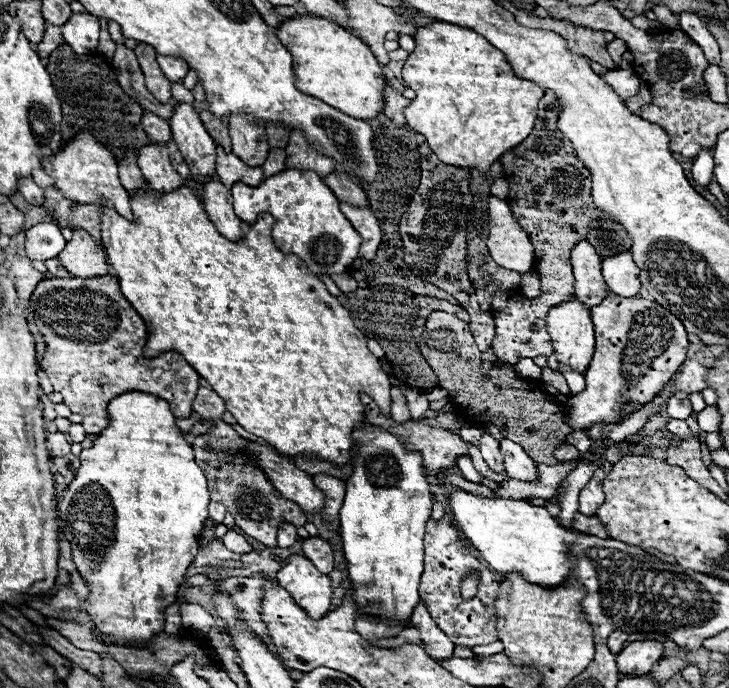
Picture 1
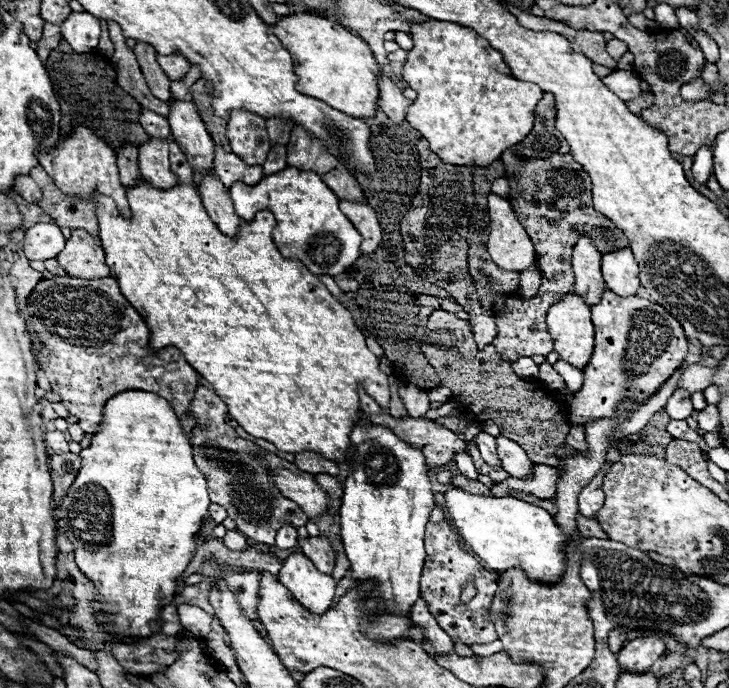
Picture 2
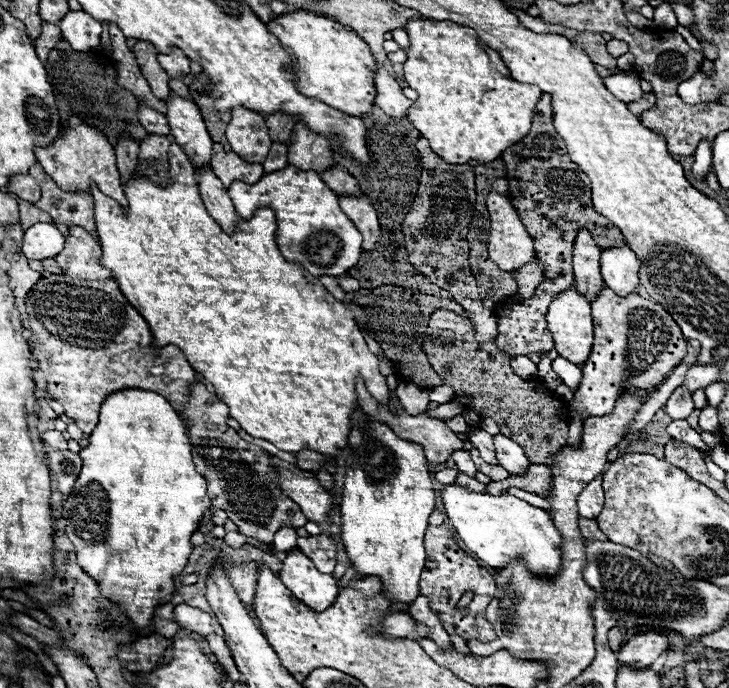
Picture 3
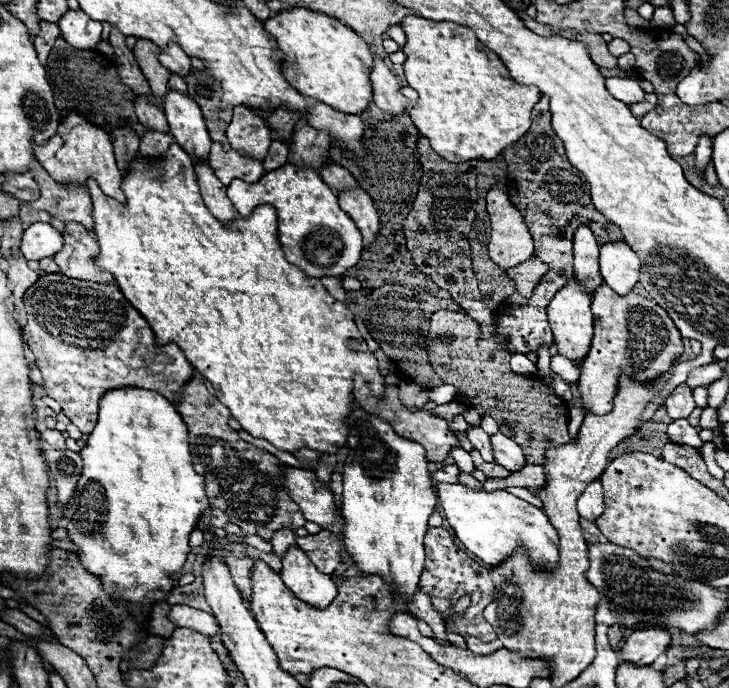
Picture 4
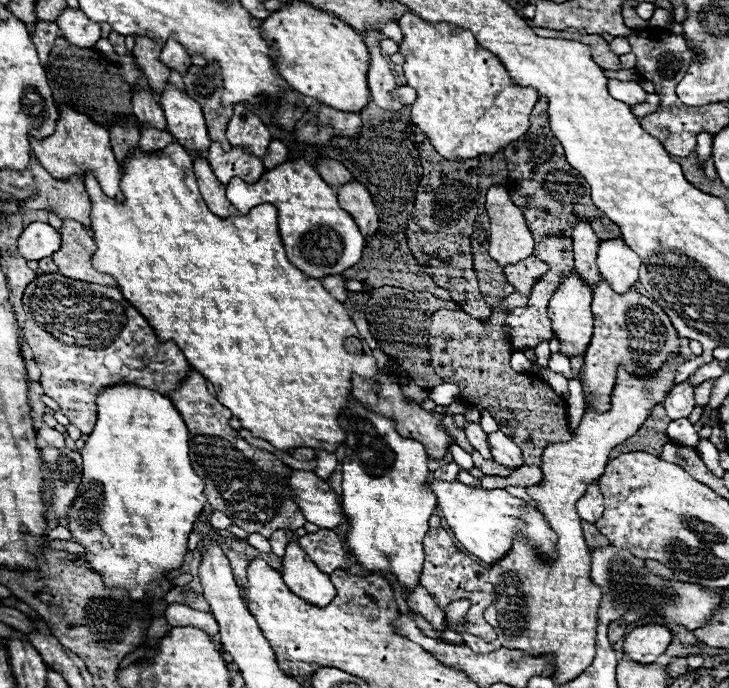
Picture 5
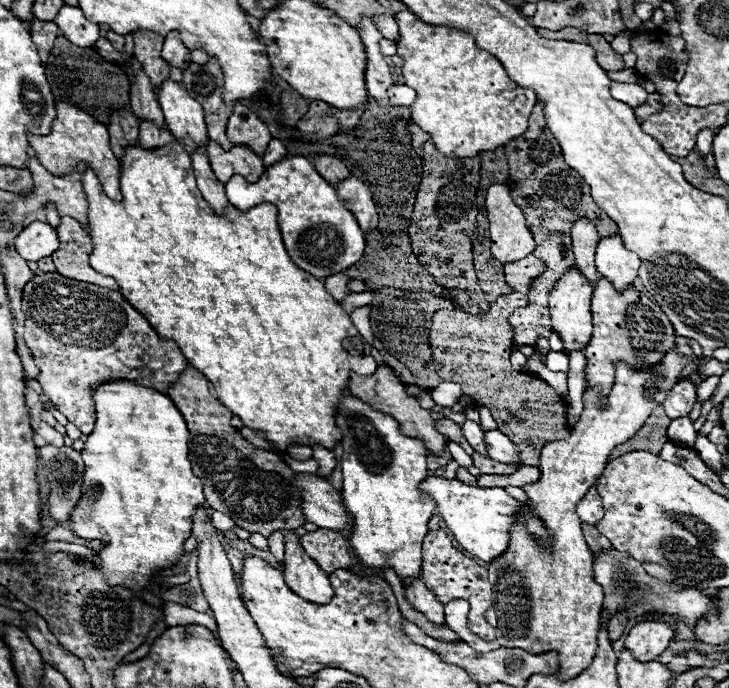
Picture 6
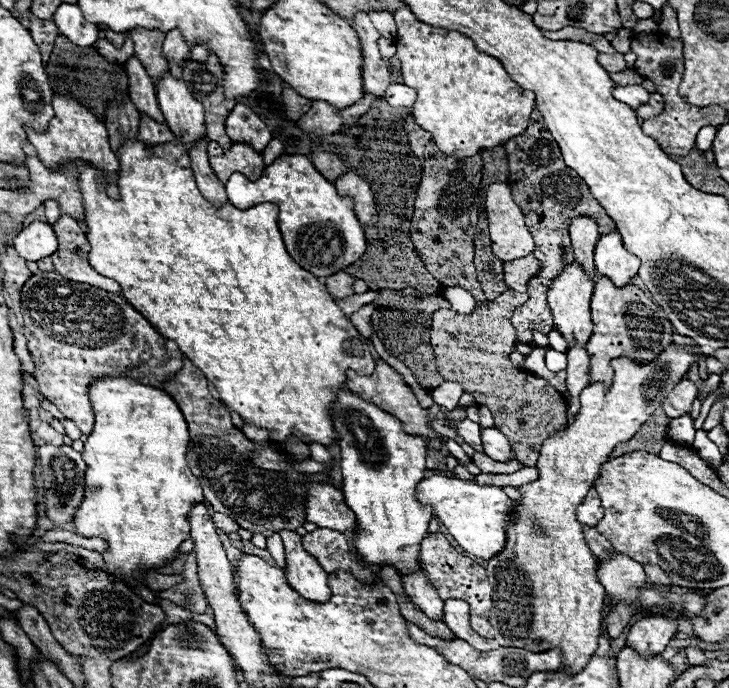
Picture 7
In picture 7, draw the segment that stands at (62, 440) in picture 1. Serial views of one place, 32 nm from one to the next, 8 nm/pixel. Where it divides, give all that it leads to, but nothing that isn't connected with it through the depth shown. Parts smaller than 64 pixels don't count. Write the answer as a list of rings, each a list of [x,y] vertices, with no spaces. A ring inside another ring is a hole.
[[[42,422],[40,424],[40,428],[36,430],[36,434],[46,442],[46,444],[52,444],[52,446],[62,446],[62,434],[60,432],[56,432],[50,424],[46,424],[46,422]]]

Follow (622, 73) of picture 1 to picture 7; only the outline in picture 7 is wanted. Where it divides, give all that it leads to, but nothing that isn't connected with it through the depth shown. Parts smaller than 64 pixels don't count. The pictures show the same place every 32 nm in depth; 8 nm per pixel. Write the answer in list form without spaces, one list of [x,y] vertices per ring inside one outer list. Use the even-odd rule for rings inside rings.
[[[616,84],[612,94],[616,100],[628,104],[630,108],[638,108],[640,104],[646,104],[646,100],[650,98],[650,92],[646,92],[640,84],[628,84],[628,86]]]

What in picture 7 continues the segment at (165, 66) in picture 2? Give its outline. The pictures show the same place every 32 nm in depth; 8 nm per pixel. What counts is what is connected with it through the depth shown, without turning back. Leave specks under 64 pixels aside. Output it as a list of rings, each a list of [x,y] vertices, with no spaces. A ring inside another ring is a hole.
[[[172,30],[166,34],[166,40],[164,40],[164,48],[162,48],[166,60],[172,60],[176,62],[178,66],[184,66],[184,62],[190,58],[190,48],[188,44],[184,42],[184,38],[180,36],[180,30]]]

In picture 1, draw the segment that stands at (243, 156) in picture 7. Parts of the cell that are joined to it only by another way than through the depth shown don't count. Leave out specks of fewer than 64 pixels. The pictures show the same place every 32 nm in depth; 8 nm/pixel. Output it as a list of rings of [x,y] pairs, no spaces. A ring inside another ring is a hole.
[[[218,146],[218,160],[216,160],[216,174],[220,182],[232,188],[236,182],[244,182],[248,186],[258,186],[262,182],[262,168],[246,166],[238,156],[226,154]]]

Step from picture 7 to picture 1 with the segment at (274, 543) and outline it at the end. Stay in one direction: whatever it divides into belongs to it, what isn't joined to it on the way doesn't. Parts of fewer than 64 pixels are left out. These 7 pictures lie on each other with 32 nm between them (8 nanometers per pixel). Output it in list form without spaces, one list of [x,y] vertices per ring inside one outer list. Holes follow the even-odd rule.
[[[282,524],[280,526],[280,530],[278,530],[278,546],[280,548],[288,548],[288,546],[292,546],[294,542],[296,542],[296,526],[292,526],[292,524]]]

